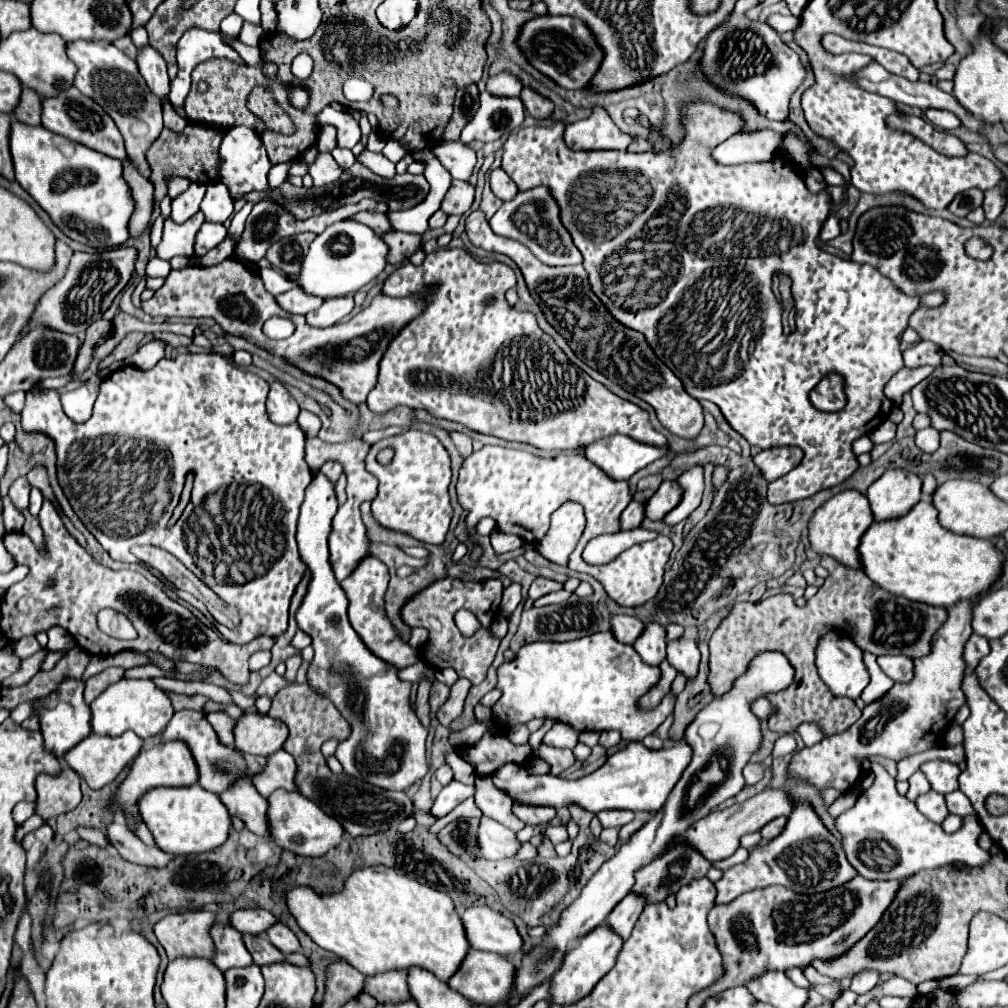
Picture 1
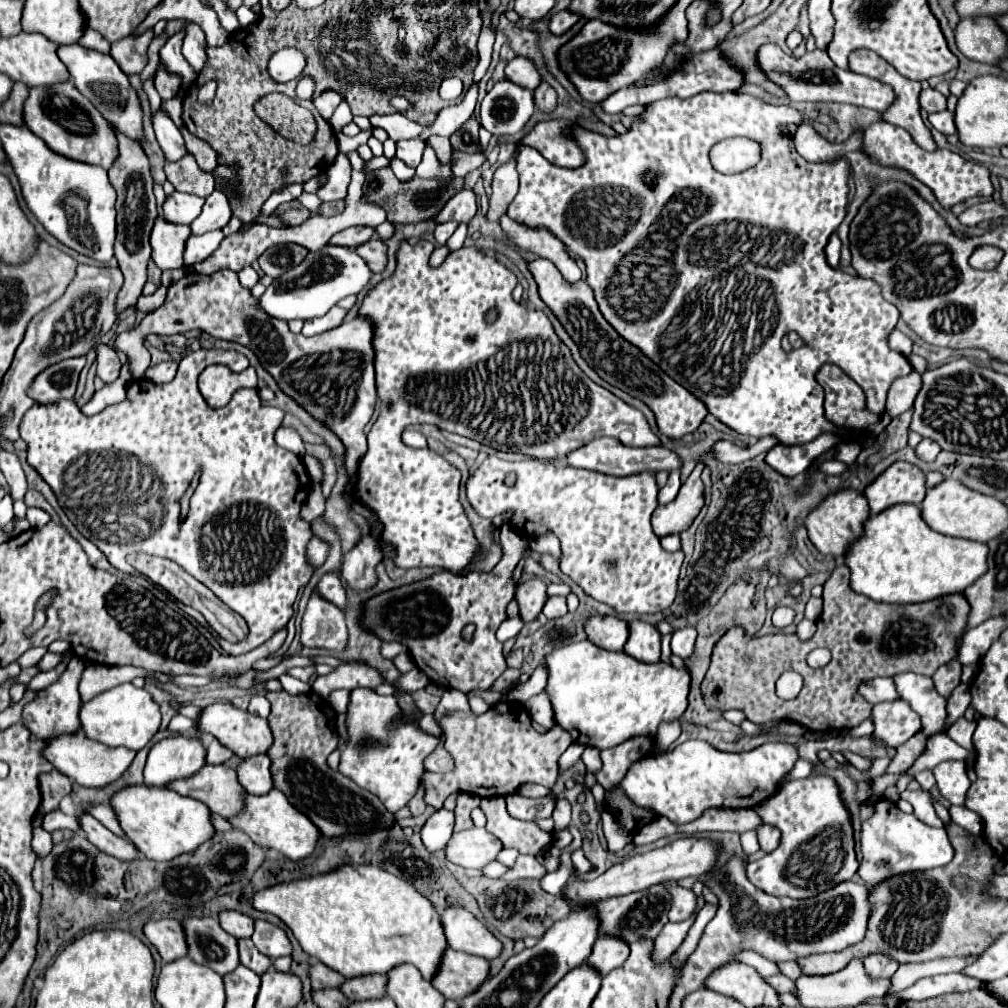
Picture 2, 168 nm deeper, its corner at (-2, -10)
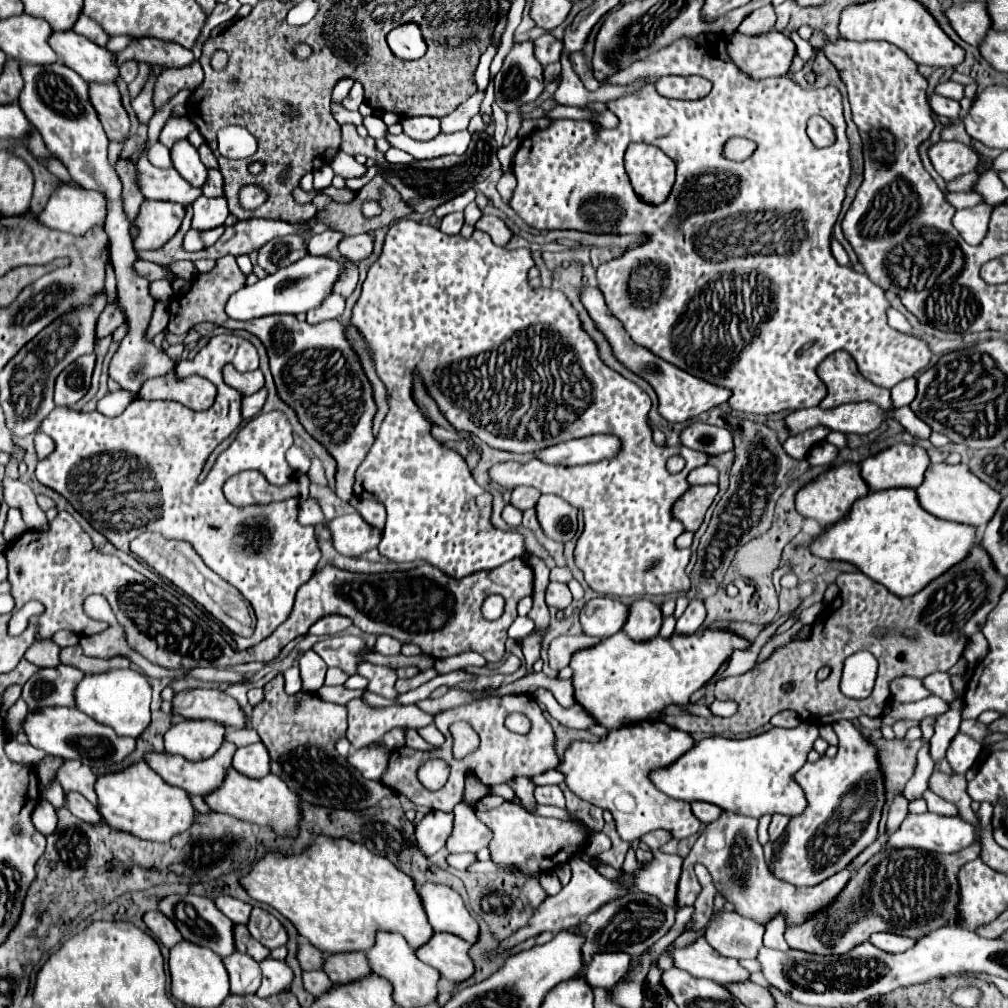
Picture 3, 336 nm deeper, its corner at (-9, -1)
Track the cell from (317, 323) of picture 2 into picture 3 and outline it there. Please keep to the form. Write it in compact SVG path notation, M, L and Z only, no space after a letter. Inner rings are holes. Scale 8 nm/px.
M328 295L316 309L310 309L306 315L308 323L320 323L326 319L340 319L342 313L344 313L344 297Z

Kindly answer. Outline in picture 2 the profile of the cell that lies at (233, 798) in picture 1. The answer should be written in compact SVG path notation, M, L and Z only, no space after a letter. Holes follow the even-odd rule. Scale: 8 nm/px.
M205 764L195 776L179 780L169 788L183 796L201 800L211 808L211 812L223 818L233 818L245 810L247 790L239 784L237 772L225 768L223 764Z

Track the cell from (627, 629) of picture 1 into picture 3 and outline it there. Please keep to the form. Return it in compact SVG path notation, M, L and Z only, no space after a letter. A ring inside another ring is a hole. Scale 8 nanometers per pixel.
M596 597L584 603L580 625L586 635L610 637L618 633L628 617L628 607L612 597Z

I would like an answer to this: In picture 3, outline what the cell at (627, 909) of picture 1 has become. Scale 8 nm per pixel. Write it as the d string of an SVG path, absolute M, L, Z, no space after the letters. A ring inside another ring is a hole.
M600 953L586 969L586 983L592 989L614 987L628 971L630 957L626 953Z

